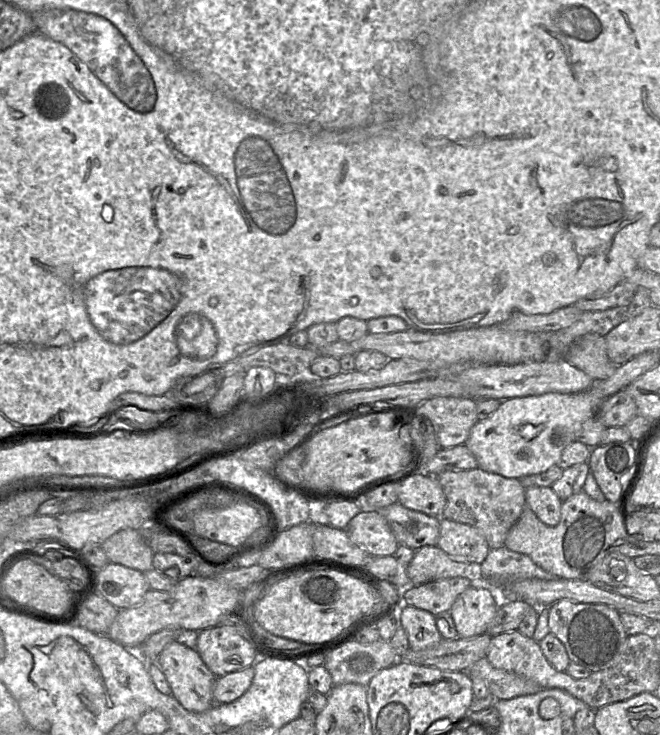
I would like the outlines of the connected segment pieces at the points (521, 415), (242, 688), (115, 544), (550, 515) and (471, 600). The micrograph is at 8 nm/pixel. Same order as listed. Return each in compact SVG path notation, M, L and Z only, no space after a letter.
M590 392L579 393L545 393L542 395L514 397L502 400L499 407L486 419L479 420L472 427L465 442L467 448L477 460L478 468L505 478L522 478L528 475L540 474L556 465L563 450L573 441L582 424L597 416L600 400Z
M250 666L216 678L213 686L215 704L227 704L240 698L251 686L254 674L254 668Z
M120 530L106 539L101 547L111 563L120 564L143 573L153 569L154 551L140 530Z
M529 487L525 491L528 505L538 519L547 526L559 523L562 502L551 487Z
M473 584L453 603L450 614L458 637L471 638L484 634L498 611L492 593Z

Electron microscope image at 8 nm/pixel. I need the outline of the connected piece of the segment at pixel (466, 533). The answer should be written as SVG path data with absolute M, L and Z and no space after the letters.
M440 519L437 546L450 557L478 567L487 557L490 548L477 528L450 519Z

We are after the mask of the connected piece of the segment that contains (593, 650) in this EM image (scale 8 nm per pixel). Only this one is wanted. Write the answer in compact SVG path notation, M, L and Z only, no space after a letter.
M561 599L549 607L548 626L564 645L569 660L597 672L615 663L627 634L620 619L620 613L605 604L582 603Z

